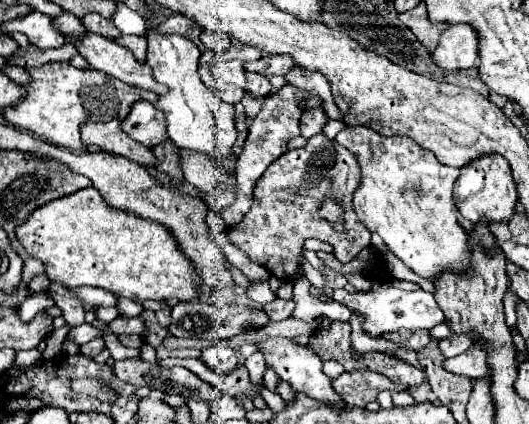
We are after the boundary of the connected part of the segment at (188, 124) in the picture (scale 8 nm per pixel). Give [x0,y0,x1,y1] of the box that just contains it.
[146,31,236,219]

